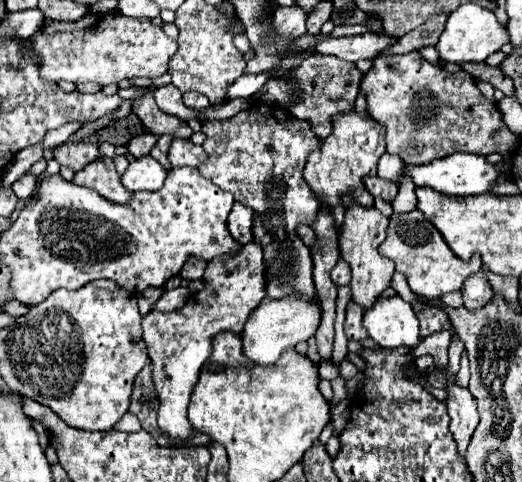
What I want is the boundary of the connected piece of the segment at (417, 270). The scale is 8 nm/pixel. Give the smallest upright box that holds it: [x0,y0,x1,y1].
[378,210,482,300]

